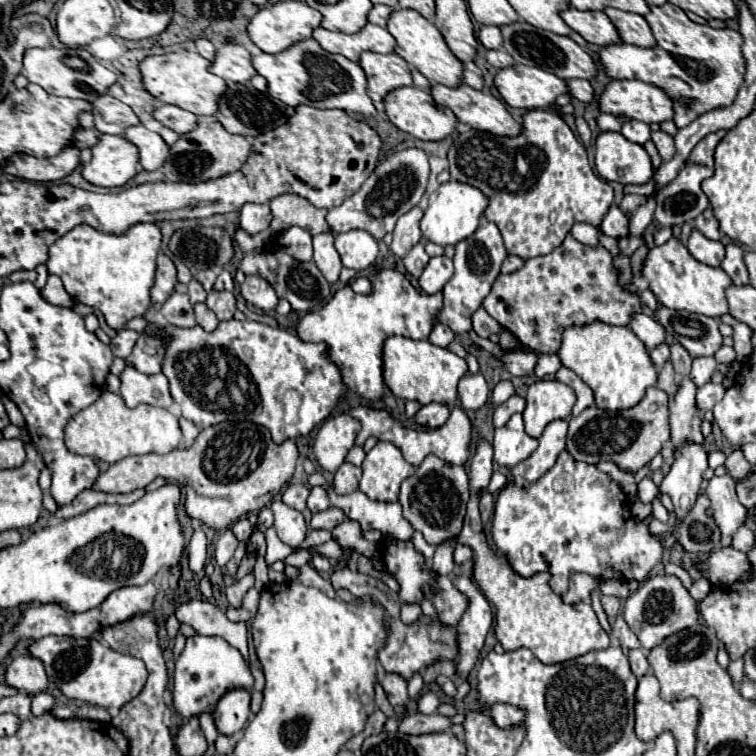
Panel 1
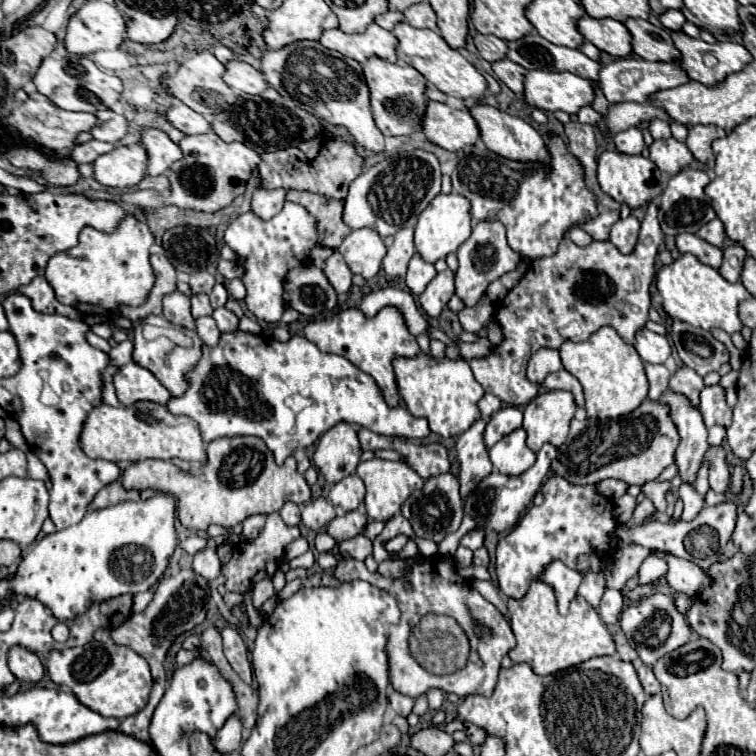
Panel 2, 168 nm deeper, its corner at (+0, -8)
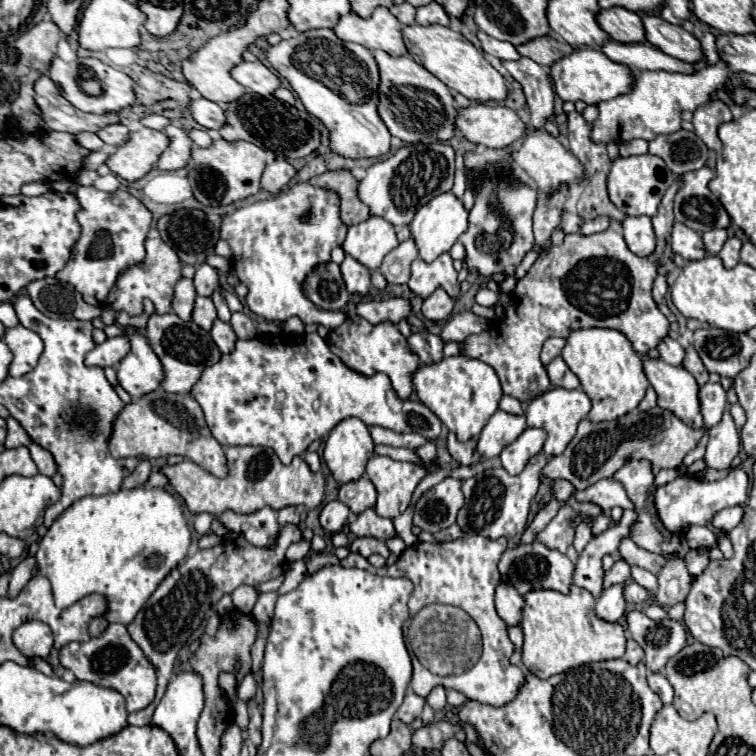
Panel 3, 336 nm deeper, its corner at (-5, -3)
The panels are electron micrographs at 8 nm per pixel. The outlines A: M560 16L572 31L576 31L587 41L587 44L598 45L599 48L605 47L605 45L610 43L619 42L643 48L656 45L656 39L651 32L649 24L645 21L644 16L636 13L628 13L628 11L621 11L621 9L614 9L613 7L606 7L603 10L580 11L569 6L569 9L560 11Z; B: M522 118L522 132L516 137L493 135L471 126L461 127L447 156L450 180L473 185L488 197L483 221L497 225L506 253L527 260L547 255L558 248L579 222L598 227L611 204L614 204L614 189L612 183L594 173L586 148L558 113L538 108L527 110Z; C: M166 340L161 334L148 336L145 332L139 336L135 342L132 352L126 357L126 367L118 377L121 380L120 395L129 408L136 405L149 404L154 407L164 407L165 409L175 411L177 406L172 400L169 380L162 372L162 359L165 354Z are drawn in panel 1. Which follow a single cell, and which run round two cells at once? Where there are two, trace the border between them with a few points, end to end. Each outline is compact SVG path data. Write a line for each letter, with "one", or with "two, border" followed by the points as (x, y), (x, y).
A: two, border (603, 10), (617, 31), (621, 41)
B: one
C: two, border (126, 366), (133, 366), (144, 373), (161, 372)

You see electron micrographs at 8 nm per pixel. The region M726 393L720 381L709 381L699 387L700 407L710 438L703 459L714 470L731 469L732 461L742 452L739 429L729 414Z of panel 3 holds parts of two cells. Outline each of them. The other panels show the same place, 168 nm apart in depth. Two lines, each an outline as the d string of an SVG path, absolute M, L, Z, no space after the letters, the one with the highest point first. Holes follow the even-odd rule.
M709 381L699 387L700 407L704 417L705 430L713 428L723 419L725 410L729 409L727 391L720 383Z
M729 409L725 410L722 421L709 429L709 440L704 462L714 470L731 469L732 461L741 456L739 429L734 425Z

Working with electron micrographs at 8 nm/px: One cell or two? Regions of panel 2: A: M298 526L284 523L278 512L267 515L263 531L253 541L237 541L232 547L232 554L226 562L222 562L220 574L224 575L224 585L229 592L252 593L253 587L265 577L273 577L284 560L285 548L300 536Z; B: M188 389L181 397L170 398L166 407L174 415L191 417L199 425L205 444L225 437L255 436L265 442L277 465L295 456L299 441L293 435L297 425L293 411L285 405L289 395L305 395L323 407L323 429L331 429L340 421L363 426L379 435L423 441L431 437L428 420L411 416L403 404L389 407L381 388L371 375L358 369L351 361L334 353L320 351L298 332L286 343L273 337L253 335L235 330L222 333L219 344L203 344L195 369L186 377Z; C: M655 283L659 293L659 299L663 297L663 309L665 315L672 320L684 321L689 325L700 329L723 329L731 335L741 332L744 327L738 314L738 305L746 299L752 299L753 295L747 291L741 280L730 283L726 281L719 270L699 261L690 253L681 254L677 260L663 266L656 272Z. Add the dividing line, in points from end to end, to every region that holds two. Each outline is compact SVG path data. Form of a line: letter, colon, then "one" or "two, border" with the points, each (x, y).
A: one
B: one
C: one

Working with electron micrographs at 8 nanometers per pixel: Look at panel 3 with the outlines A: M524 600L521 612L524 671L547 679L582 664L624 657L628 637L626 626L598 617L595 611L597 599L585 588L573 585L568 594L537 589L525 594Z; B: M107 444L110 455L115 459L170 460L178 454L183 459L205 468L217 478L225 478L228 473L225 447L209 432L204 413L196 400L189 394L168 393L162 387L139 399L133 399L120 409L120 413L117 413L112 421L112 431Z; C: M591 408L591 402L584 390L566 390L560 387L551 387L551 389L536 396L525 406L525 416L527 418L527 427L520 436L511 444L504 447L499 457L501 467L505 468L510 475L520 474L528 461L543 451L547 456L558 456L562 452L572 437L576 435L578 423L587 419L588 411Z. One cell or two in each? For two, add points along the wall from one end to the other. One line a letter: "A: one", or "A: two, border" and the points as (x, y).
A: one
B: one
C: two, border (527, 427), (540, 427), (544, 431), (546, 436), (542, 444), (542, 450)

